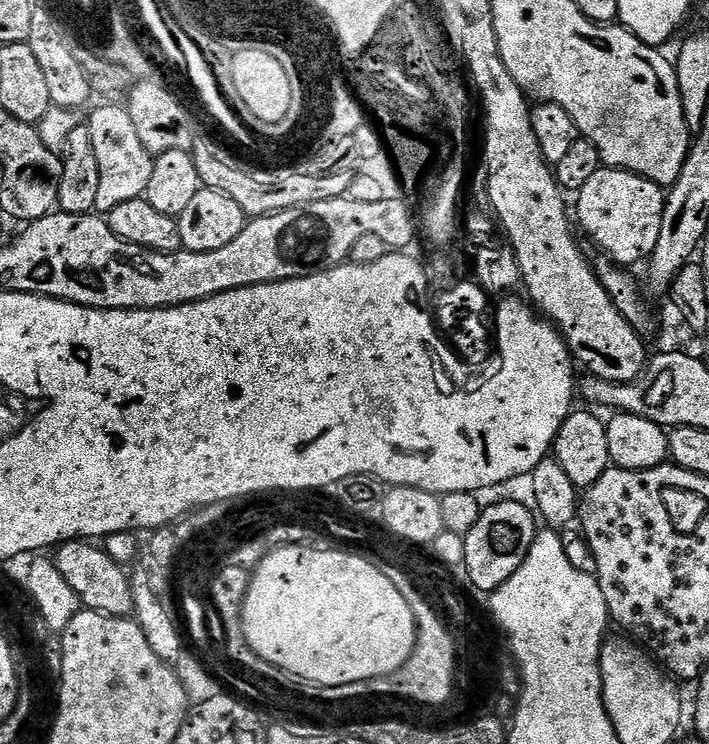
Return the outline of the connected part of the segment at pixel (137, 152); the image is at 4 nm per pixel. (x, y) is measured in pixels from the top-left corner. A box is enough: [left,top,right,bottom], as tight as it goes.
[86,102,154,214]

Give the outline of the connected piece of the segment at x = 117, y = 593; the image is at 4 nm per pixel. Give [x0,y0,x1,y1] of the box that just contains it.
[54,539,134,616]

